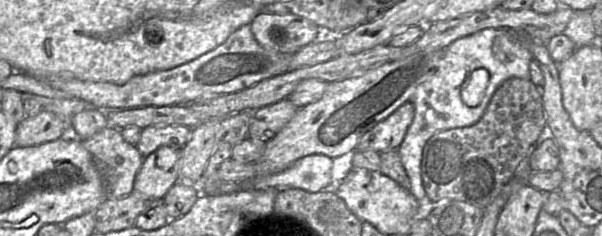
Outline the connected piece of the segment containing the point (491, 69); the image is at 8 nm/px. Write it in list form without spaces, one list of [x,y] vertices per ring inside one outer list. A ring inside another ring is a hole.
[[[483,29],[453,41],[443,50],[439,68],[416,88],[410,100],[414,105],[414,118],[397,149],[409,179],[409,192],[422,204],[422,212],[431,204],[435,204],[427,199],[421,177],[422,152],[426,142],[437,132],[469,127],[479,121],[494,92],[505,80],[513,77],[530,80],[529,64],[532,55],[517,39],[517,30]],[[479,68],[488,71],[488,85],[480,103],[475,107],[468,107],[461,99],[461,87],[468,76]]]

